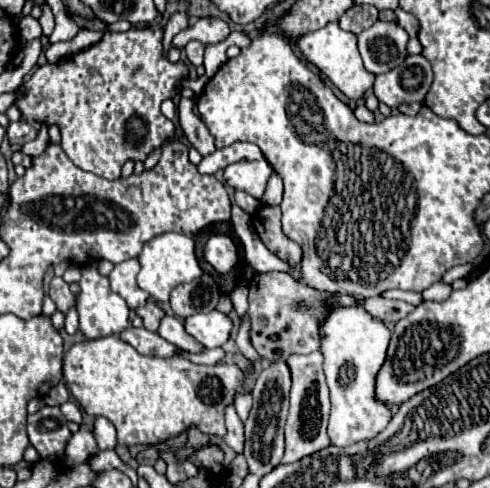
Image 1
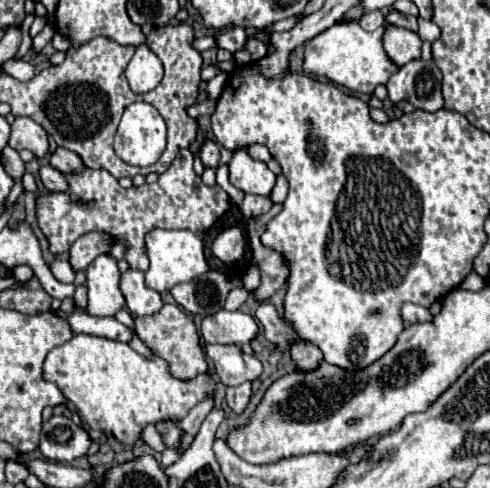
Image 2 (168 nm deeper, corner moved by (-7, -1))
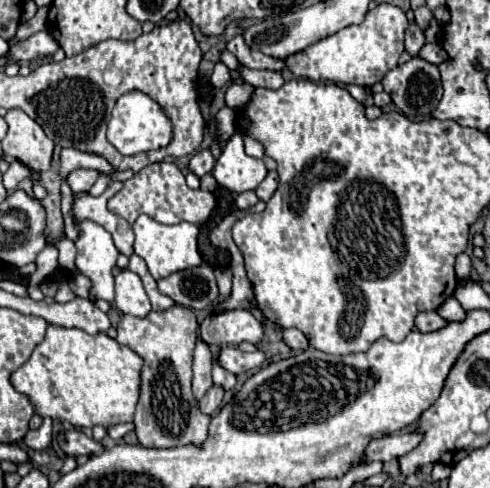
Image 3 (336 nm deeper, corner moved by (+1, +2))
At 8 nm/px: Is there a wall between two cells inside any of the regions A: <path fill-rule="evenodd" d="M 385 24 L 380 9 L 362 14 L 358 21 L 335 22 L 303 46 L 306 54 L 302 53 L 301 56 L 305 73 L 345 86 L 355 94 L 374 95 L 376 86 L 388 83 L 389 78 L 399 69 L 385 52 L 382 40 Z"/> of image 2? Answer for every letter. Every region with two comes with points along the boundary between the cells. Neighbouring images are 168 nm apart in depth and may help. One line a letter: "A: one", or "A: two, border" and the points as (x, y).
A: two, border (357, 21), (366, 31), (371, 31), (384, 25)

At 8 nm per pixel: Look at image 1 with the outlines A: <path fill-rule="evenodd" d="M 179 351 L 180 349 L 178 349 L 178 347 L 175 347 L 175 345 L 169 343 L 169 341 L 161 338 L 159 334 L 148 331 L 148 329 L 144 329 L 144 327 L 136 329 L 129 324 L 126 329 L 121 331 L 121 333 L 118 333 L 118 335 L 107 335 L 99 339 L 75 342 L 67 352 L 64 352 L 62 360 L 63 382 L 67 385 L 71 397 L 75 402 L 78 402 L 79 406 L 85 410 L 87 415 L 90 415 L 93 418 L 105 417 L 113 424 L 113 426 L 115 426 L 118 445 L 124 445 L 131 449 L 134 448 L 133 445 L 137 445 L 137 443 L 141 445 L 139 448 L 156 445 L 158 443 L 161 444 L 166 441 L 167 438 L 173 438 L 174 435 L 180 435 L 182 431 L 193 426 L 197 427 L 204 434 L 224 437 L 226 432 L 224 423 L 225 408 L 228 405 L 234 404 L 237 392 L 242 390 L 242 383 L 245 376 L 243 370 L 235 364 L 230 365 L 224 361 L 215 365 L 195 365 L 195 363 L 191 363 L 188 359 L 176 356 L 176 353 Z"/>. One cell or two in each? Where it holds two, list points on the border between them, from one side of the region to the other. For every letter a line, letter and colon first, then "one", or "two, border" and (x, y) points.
A: two, border (118, 335), (142, 354), (162, 357), (175, 356)

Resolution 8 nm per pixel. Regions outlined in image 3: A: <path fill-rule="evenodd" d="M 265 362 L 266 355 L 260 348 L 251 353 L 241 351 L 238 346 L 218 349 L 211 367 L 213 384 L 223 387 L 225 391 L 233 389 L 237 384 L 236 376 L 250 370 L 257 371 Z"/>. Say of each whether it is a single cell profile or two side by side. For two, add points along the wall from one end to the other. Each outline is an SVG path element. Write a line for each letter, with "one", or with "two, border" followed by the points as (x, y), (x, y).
A: two, border (217, 354), (219, 364), (235, 376)

